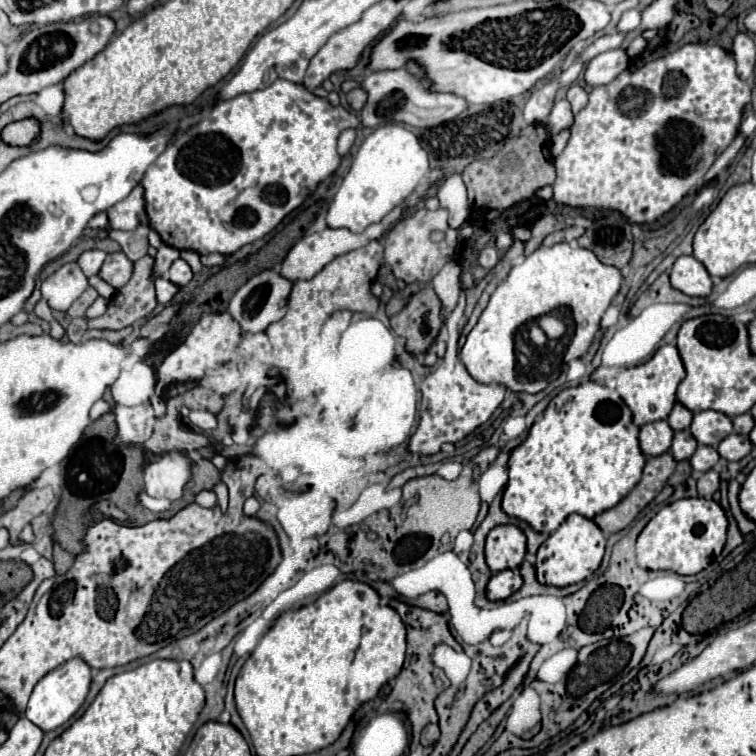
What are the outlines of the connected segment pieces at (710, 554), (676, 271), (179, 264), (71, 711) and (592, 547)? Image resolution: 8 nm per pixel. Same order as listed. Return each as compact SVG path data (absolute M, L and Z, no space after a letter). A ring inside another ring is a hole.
M682 498L662 508L640 532L636 542L638 564L646 570L670 570L676 574L698 574L724 548L728 520L724 510L706 498Z
M680 256L676 258L670 270L670 284L672 288L688 294L692 298L706 298L712 290L710 274L706 272L704 264L698 262L694 256Z
M178 258L178 260L170 266L170 270L168 270L168 280L170 280L172 284L176 284L176 286L188 284L188 282L192 280L192 270L190 270L190 266L188 266L182 258Z
M68 660L60 668L48 672L34 686L24 716L32 724L36 724L42 732L56 730L58 726L68 722L76 714L76 710L82 706L82 702L84 702L84 698L88 694L88 688L90 688L90 680L92 680L92 668L88 664L82 664L82 660Z
M570 514L560 528L548 536L548 540L538 548L536 554L536 578L540 584L550 584L550 586L570 586L576 582L586 580L592 576L604 556L604 536L602 530L588 518L580 514Z

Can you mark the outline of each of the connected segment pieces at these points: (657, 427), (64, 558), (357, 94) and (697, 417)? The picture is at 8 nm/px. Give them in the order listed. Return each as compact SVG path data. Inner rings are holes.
M658 420L654 424L646 424L640 428L640 450L646 456L660 456L670 450L672 444L672 428L666 424L666 420Z
M54 540L54 546L52 546L52 552L54 552L54 568L56 568L56 574L64 574L74 564L72 554L70 552L64 552L56 540Z
M356 88L356 90L352 90L346 98L348 98L350 108L352 108L354 112L360 112L362 106L364 106L364 102L366 102L366 92L364 92L362 88Z
M714 410L696 412L688 430L696 438L696 442L714 448L734 432L732 420L728 416L722 416L722 412L714 412Z

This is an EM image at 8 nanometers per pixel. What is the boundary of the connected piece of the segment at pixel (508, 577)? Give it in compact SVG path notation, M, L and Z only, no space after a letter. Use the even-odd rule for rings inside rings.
M502 570L494 574L486 586L486 598L496 602L496 600L506 600L510 598L518 588L522 586L522 576L514 570Z

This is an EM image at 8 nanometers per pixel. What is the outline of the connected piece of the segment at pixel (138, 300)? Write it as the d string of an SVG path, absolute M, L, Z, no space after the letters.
M140 260L134 262L132 278L112 296L108 312L98 320L88 320L88 328L122 330L136 324L156 308L154 280L140 276Z

